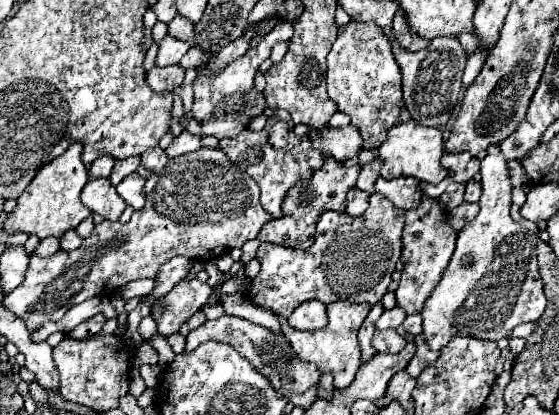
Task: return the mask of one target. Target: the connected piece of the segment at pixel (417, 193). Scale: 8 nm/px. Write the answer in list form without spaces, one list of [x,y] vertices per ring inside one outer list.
[[[379,178],[375,190],[381,190],[381,194],[385,194],[395,206],[401,206],[401,210],[417,208],[425,196],[417,178]]]

